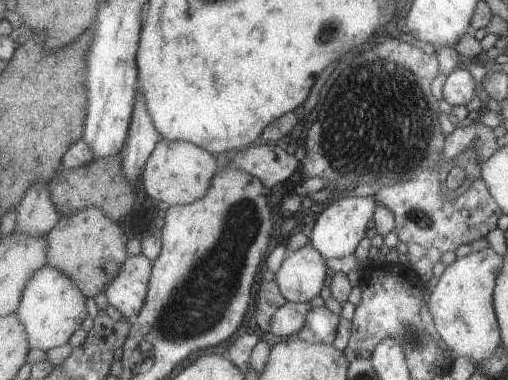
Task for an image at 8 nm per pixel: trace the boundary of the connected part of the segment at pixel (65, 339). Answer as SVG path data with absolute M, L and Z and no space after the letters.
M51 265L37 272L27 286L18 312L23 324L27 326L33 349L48 351L69 344L73 334L83 328L83 322L89 316L87 298L89 296L83 292L83 288L79 288L79 284L67 272Z

